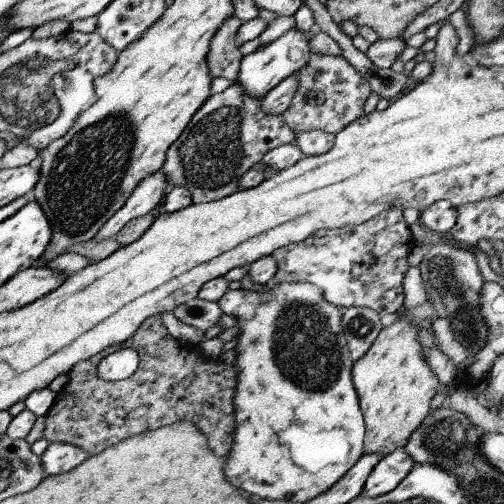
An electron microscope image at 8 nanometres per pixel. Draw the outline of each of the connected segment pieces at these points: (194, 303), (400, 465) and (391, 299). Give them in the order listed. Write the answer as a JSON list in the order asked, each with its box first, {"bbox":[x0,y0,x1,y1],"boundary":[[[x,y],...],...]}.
[{"bbox":[172,297,223,331],"boundary":[[[194,297],[189,302],[179,304],[172,313],[179,322],[205,331],[214,326],[223,312],[215,302],[203,301]]]},{"bbox":[358,448,413,497],"boundary":[[[395,448],[373,466],[358,496],[377,497],[389,493],[405,479],[413,464],[401,448]]]},{"bbox":[269,210,414,317],"boundary":[[[383,210],[374,218],[359,225],[347,224],[339,228],[317,230],[309,234],[301,242],[287,244],[271,252],[269,256],[275,260],[277,268],[271,282],[293,284],[293,282],[309,282],[321,290],[323,300],[327,304],[344,311],[347,308],[369,308],[379,317],[397,313],[403,306],[403,276],[408,270],[407,256],[414,247],[411,242],[409,228],[399,210]]]}]

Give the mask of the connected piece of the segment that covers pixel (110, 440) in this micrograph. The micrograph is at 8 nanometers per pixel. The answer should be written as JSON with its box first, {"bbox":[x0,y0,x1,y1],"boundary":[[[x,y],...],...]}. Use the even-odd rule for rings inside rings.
{"bbox":[43,313,235,457],"boundary":[[[161,313],[149,316],[135,330],[131,338],[121,344],[111,346],[87,360],[77,362],[67,374],[67,382],[59,392],[45,418],[43,439],[47,443],[63,443],[81,448],[88,456],[102,452],[117,442],[126,440],[145,430],[155,430],[179,420],[193,420],[195,426],[205,434],[206,444],[215,456],[227,457],[233,437],[233,406],[231,398],[235,392],[235,366],[225,366],[220,360],[207,360],[198,345],[188,344],[172,338],[161,322]],[[119,349],[132,349],[137,352],[137,369],[123,381],[103,381],[98,379],[96,367],[110,353]]]}

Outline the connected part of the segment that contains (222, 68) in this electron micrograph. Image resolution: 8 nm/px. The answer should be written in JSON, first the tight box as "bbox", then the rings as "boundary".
{"bbox":[205,15,243,83],"boundary":[[[231,15],[213,34],[209,42],[209,52],[205,54],[209,76],[222,77],[234,83],[237,80],[237,70],[243,58],[238,48],[235,48],[235,34],[242,23]]]}

